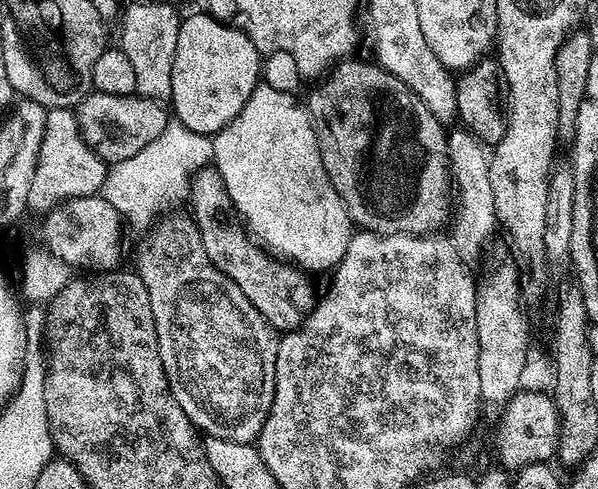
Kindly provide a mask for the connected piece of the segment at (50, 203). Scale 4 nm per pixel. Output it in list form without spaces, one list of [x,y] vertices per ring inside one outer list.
[[[71,108],[48,109],[47,126],[43,130],[43,142],[35,162],[35,175],[31,177],[31,190],[27,193],[29,208],[43,214],[64,200],[98,195],[106,184],[107,165],[85,141],[76,111]]]

